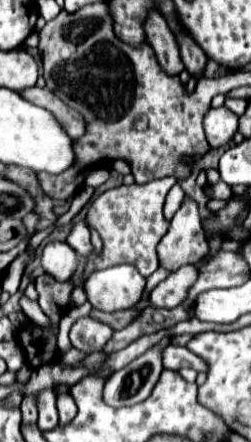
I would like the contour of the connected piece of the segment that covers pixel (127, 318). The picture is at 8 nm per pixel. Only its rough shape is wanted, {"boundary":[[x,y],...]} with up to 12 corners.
{"boundary":[[92,309],[90,315],[110,325],[124,329],[140,315],[140,309],[104,313]]}

